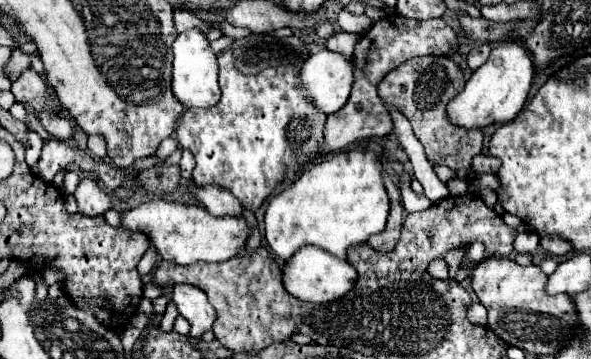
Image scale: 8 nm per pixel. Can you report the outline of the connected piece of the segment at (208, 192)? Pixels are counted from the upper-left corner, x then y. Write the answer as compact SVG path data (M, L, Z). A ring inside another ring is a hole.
M210 185L210 187L202 187L196 189L196 197L206 205L206 209L216 215L216 217L240 217L242 215L242 205L240 201L228 191L222 189L218 185Z

